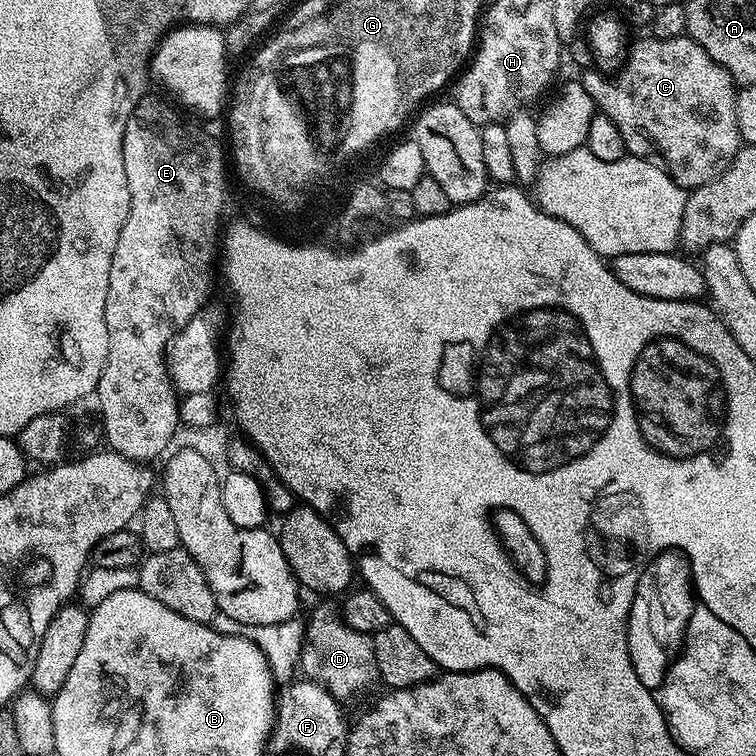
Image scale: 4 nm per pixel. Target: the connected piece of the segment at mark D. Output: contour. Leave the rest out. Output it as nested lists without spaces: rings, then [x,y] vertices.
[[[322,602],[306,618],[306,639],[300,656],[299,669],[307,678],[322,684],[333,697],[341,702],[376,682],[377,660],[374,658],[373,635],[354,631],[345,624],[335,602]]]

